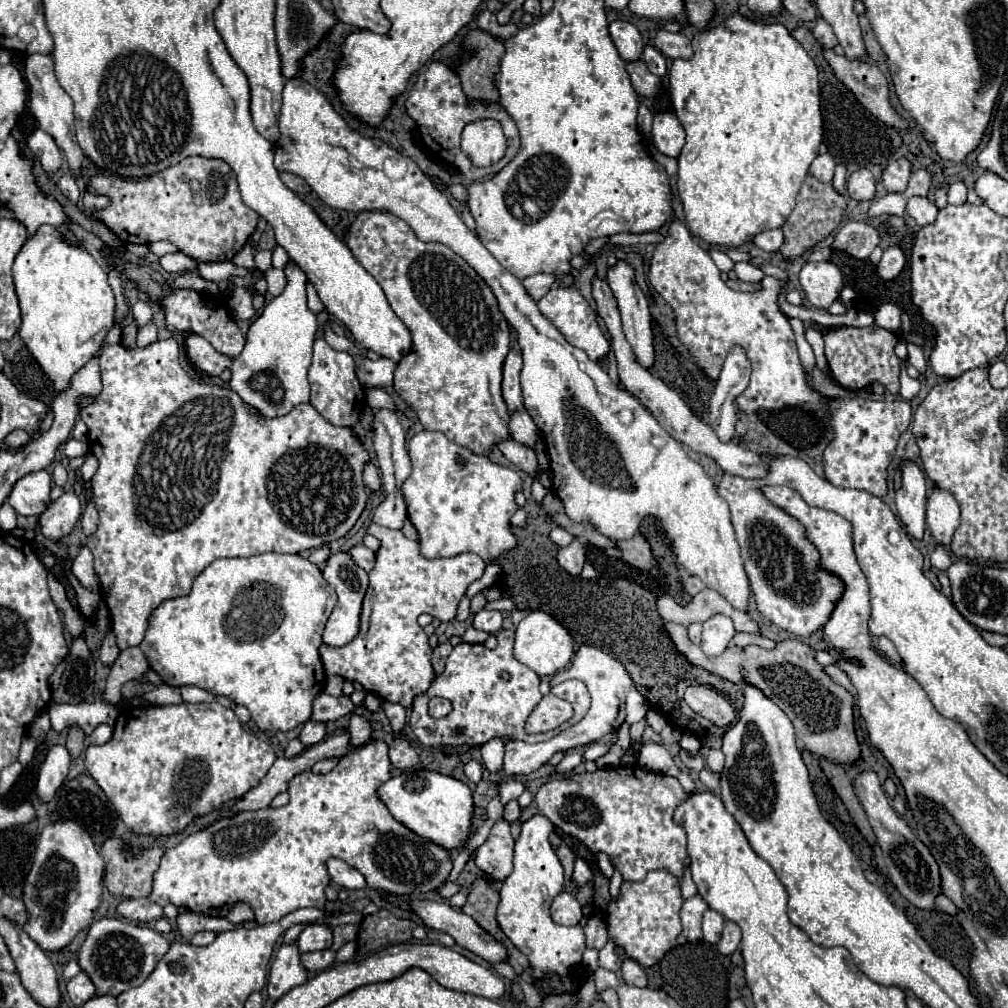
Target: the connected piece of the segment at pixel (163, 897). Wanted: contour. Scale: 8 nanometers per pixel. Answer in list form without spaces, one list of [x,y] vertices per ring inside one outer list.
[[[371,739],[361,749],[341,757],[339,765],[327,775],[303,771],[291,779],[289,803],[285,807],[267,807],[245,811],[231,819],[219,819],[207,829],[191,833],[177,847],[165,851],[153,877],[153,893],[149,899],[163,907],[173,903],[175,907],[183,905],[193,913],[215,917],[225,917],[237,901],[245,901],[255,909],[257,923],[275,923],[303,907],[323,909],[327,889],[325,861],[329,857],[339,857],[345,863],[355,865],[371,889],[381,889],[391,895],[421,895],[439,889],[453,867],[449,851],[415,835],[391,817],[375,795],[375,789],[389,777],[391,763],[387,761],[387,743],[381,739]]]

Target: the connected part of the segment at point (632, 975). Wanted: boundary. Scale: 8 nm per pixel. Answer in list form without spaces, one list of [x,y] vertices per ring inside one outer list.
[[[633,959],[623,961],[621,973],[623,973],[623,979],[625,979],[625,983],[627,983],[627,985],[647,987],[647,977],[645,977],[645,971],[639,967],[639,963],[637,963],[637,961],[633,961]]]

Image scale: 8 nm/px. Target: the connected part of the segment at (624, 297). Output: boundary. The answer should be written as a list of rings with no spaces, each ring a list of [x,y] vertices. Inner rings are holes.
[[[617,261],[613,267],[607,269],[607,283],[617,299],[619,311],[621,311],[621,323],[623,323],[623,333],[627,337],[627,341],[633,347],[633,353],[637,357],[637,361],[643,367],[651,367],[653,365],[653,333],[651,333],[651,313],[649,313],[649,303],[645,293],[641,291],[641,287],[635,281],[635,271],[627,261]]]

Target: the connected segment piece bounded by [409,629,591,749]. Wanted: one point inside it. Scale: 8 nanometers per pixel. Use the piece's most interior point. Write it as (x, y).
(491, 693)

